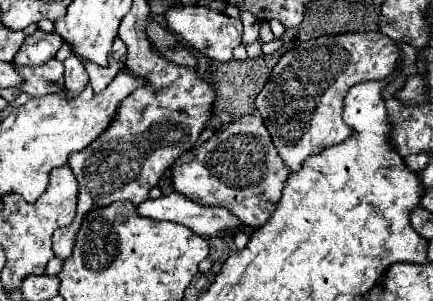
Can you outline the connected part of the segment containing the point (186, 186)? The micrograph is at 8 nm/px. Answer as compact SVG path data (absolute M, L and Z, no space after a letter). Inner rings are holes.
M247 114L215 130L205 144L181 154L173 164L171 174L173 186L179 194L205 206L225 206L245 226L257 228L267 222L279 202L289 168L285 168L285 162L277 156L277 148L263 124L263 118Z

